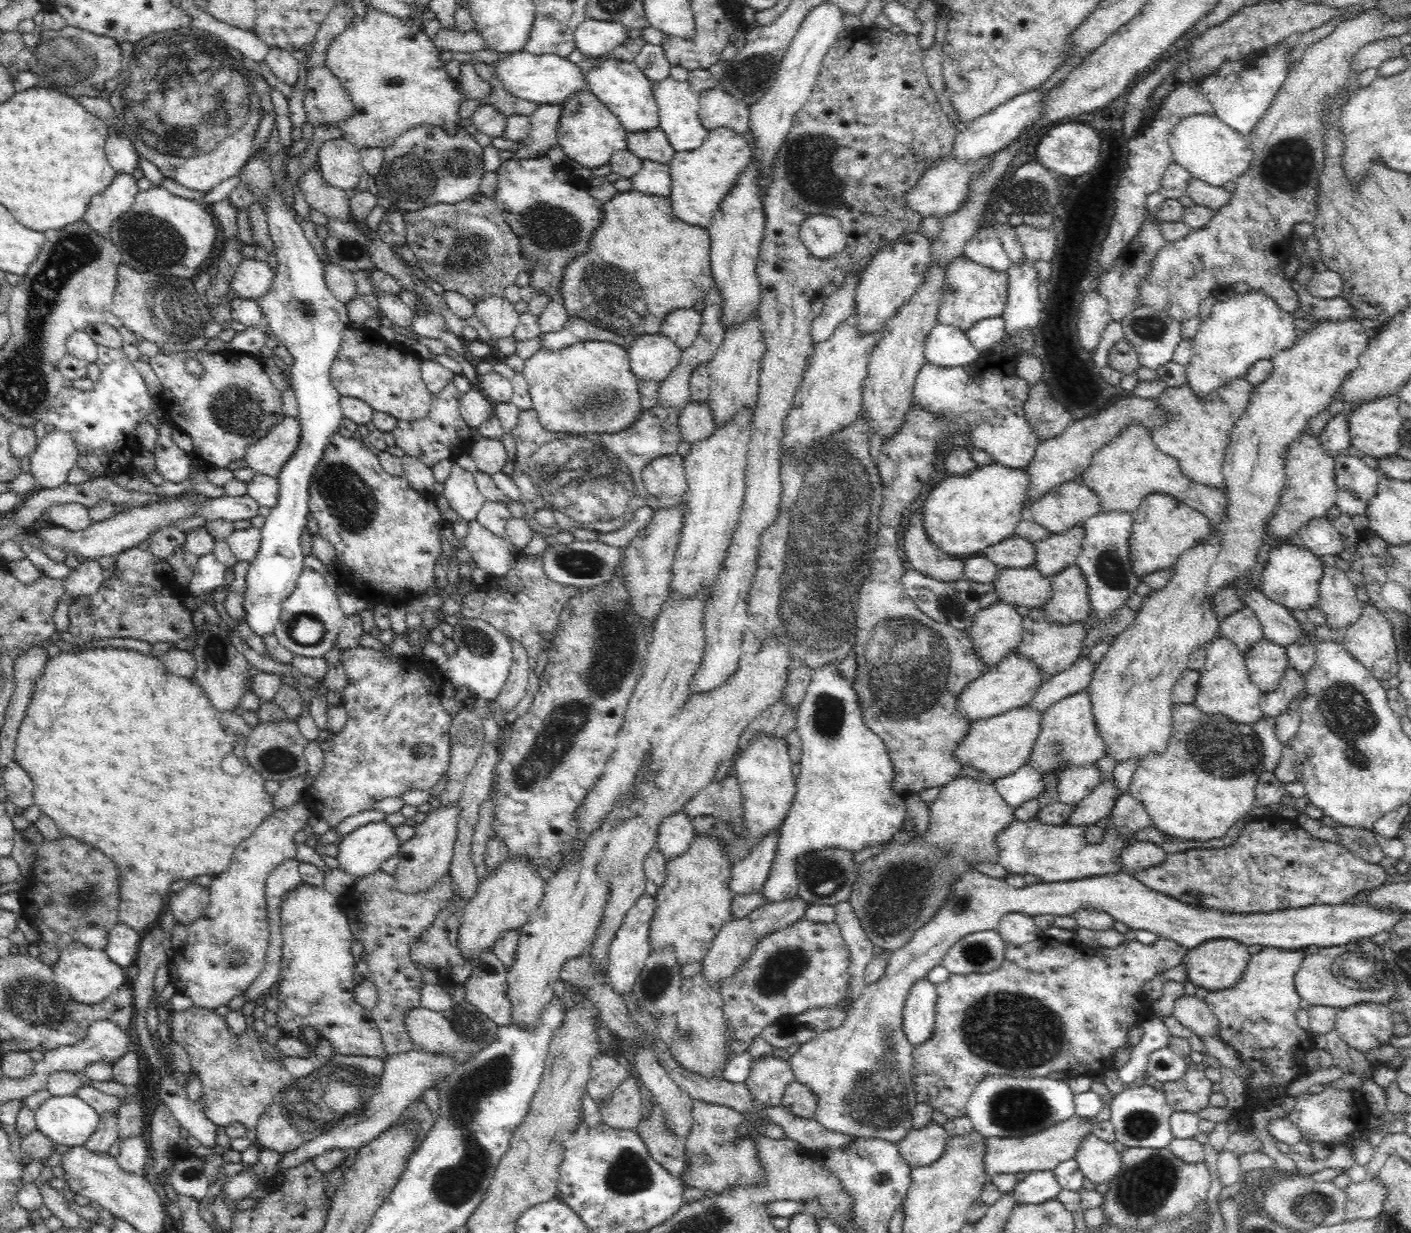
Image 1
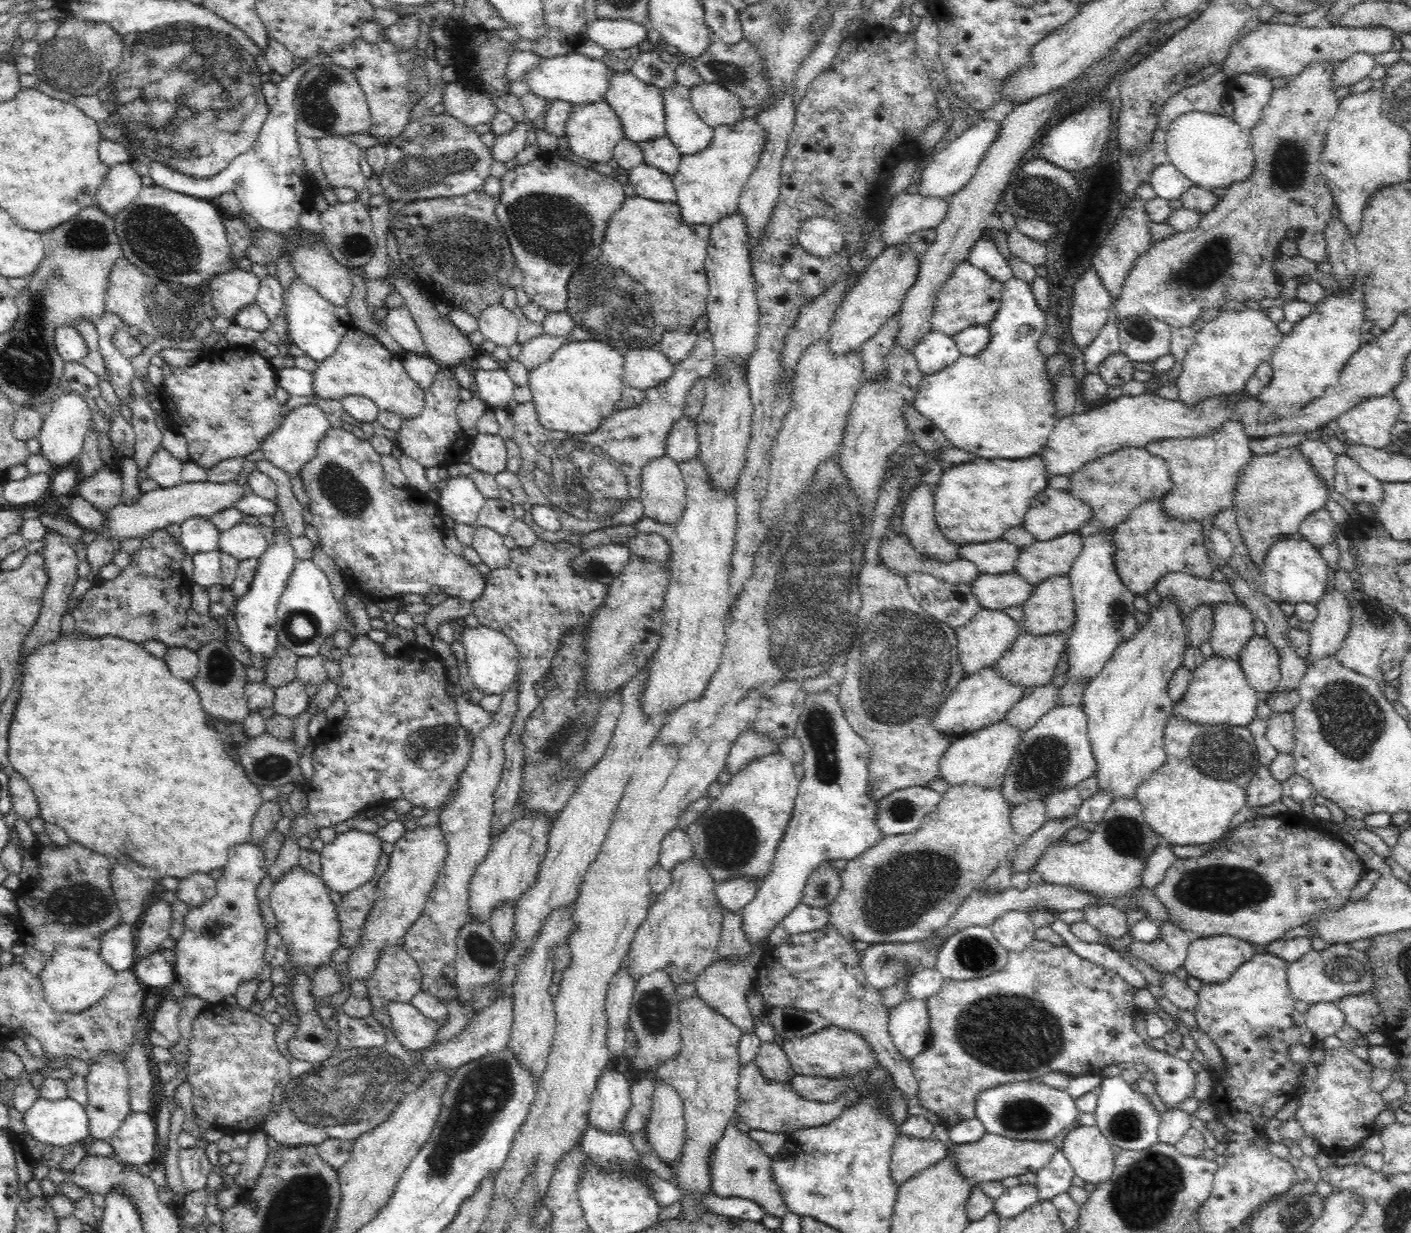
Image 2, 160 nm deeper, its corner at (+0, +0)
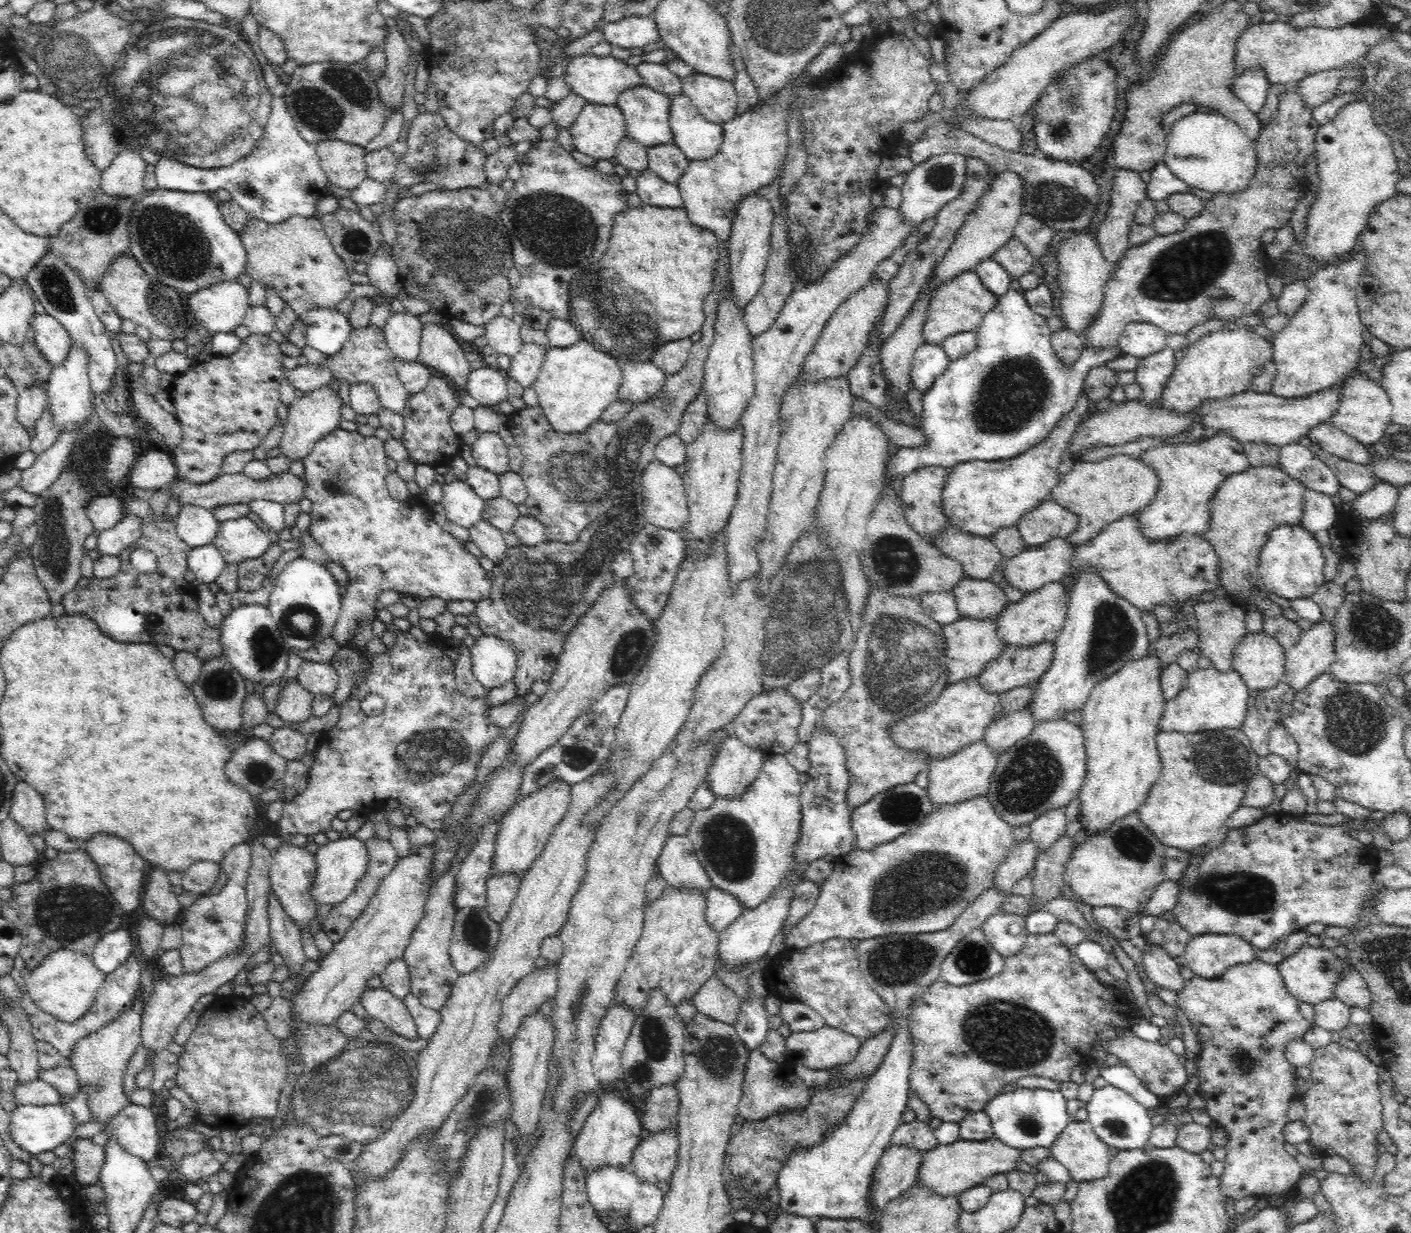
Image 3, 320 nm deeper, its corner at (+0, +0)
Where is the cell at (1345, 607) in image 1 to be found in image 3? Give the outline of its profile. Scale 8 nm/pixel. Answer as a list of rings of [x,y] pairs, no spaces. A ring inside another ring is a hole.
[[[1321,620],[1307,631],[1301,631],[1300,638],[1294,646],[1285,650],[1285,670],[1283,680],[1292,687],[1295,693],[1300,692],[1312,679],[1322,673],[1328,673],[1330,665],[1335,661],[1334,633],[1332,623]]]

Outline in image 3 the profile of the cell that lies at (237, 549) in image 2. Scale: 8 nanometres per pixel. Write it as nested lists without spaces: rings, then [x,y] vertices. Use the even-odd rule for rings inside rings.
[[[242,516],[220,523],[212,543],[222,555],[225,564],[238,564],[262,556],[271,541],[268,533],[248,516]]]

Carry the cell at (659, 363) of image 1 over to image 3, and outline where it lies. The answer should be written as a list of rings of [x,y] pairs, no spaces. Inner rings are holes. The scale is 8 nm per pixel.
[[[632,361],[621,363],[623,382],[617,392],[620,401],[630,401],[634,405],[647,403],[663,387],[667,376],[650,361]]]

